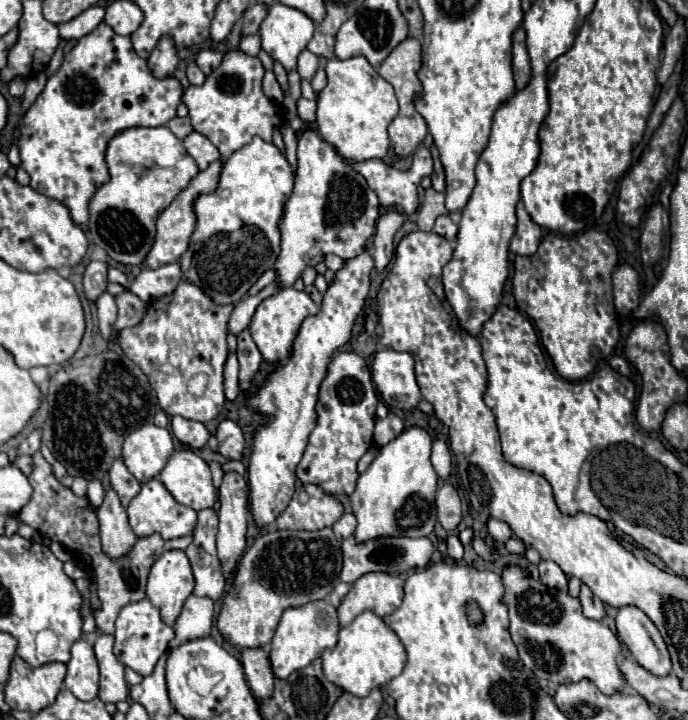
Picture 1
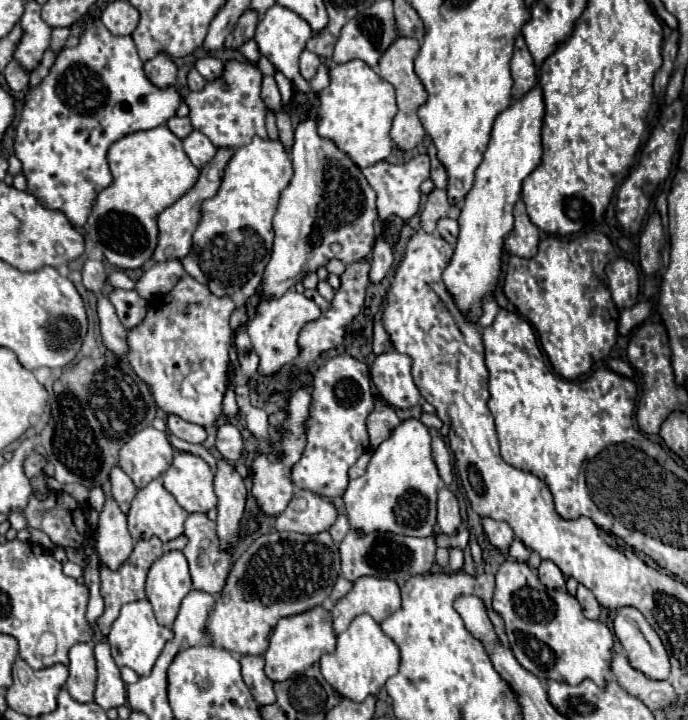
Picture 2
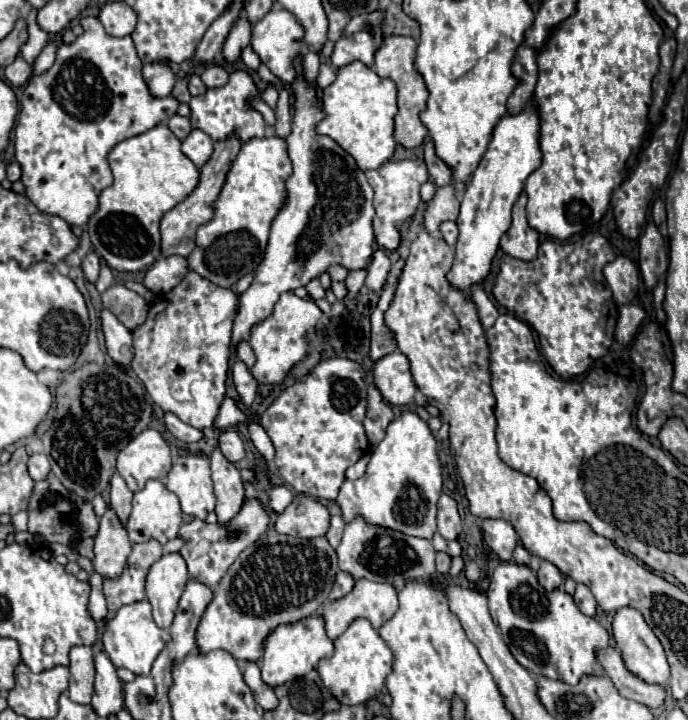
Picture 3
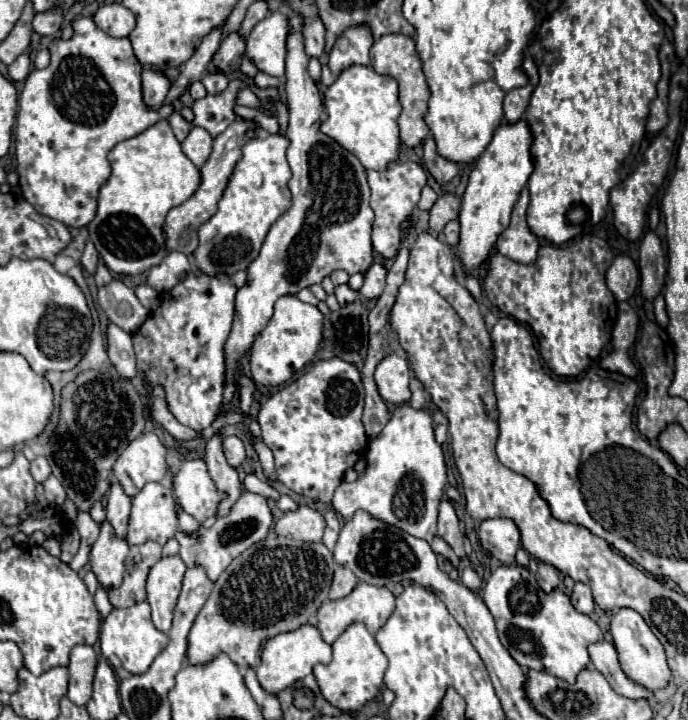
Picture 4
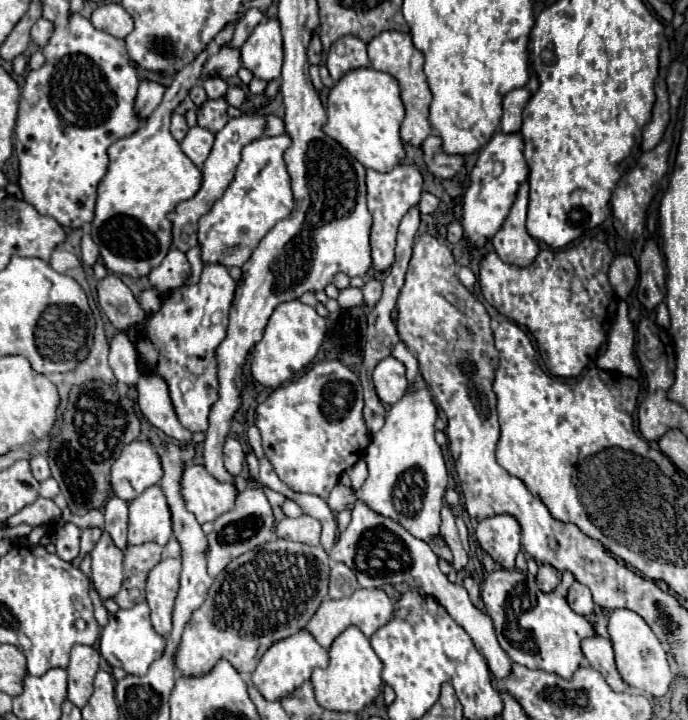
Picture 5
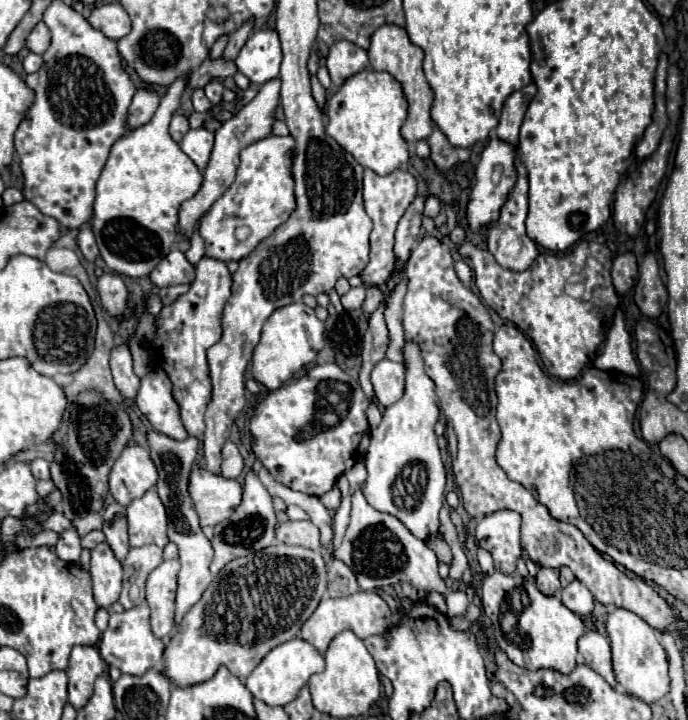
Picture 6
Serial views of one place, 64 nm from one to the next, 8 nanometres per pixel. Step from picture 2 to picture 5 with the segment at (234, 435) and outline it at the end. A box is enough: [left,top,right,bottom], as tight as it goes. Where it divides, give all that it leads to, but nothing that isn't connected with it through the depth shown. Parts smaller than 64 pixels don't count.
[224,438,244,476]

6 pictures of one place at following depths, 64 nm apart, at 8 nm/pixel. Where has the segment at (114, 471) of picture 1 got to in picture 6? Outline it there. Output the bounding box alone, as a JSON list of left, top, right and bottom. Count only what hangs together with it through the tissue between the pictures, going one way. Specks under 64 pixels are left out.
[102,502,130,562]

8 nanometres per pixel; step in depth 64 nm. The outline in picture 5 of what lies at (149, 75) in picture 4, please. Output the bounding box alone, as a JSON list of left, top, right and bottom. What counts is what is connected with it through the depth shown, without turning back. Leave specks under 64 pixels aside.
[134,80,164,120]

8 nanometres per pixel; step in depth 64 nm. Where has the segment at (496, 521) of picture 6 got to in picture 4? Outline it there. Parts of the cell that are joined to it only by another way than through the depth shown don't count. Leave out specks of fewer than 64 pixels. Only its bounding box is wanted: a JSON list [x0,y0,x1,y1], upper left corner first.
[478,518,520,564]

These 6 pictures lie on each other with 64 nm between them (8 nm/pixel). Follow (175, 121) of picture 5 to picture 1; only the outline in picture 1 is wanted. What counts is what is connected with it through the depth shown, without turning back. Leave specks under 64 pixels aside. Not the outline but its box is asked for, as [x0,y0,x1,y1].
[168,116,194,140]

